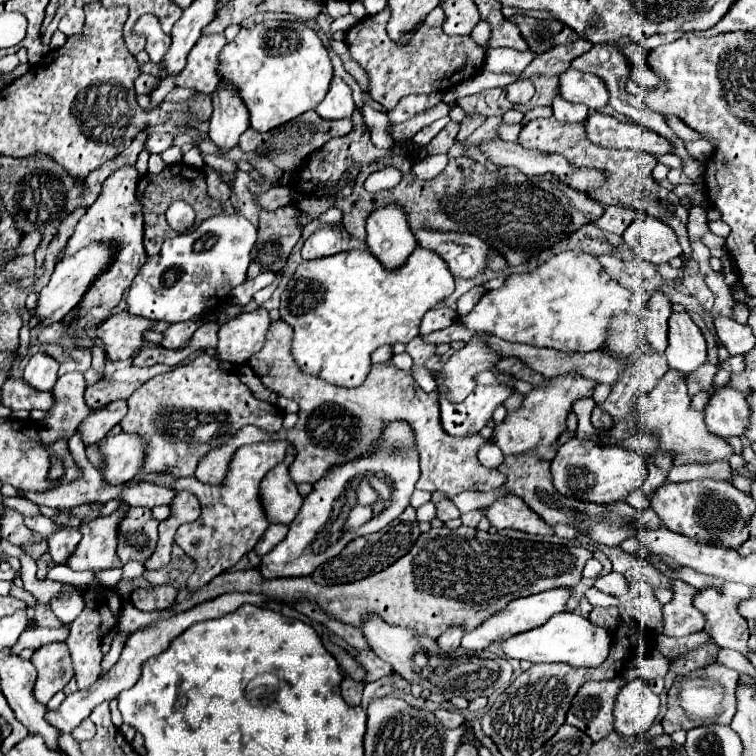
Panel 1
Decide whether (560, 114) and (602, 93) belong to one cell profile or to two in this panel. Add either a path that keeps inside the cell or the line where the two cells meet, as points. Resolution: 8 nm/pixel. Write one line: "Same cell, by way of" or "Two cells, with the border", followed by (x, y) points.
Two cells, with the border (558, 94), (568, 102), (577, 105), (587, 106), (591, 111)

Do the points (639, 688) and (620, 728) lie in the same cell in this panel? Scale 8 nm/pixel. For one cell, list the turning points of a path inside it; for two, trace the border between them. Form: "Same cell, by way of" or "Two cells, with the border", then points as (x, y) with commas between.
Same cell, by way of (619, 726)

